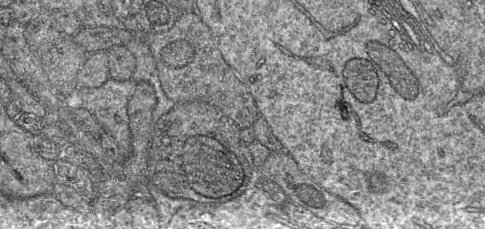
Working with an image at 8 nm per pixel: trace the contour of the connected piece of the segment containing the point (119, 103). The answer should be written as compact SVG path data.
M108 78L102 86L79 89L74 95L74 102L94 115L104 131L113 137L123 158L131 152L127 105L136 83Z

